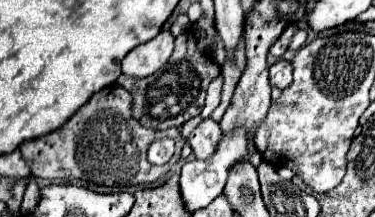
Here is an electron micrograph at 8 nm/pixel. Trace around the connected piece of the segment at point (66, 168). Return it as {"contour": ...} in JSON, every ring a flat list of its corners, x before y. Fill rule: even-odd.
{"contour":[[110,85,104,87,102,91,94,93,60,129,26,141,20,145,22,157,32,169,36,177,42,179,60,179,60,181,70,181,70,179,84,179,96,185,108,185,108,187,136,187,144,183,154,183,162,179,180,159,182,145,186,143,180,135,180,129,168,129,168,131,150,131,144,129,138,121,132,119,130,115,132,107,132,97,126,89,120,85],[140,137,144,137,144,149,140,151],[162,137,172,137,176,141,176,153,174,157,158,167,148,161,148,147,156,139]]}

